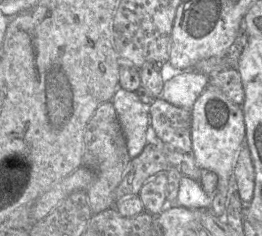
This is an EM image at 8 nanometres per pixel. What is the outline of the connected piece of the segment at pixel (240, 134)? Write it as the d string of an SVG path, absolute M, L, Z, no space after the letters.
M208 84L191 108L191 154L201 170L214 172L218 177L210 211L221 217L225 212L228 183L234 171L236 158L245 144L245 124L241 105L231 101L216 86Z

